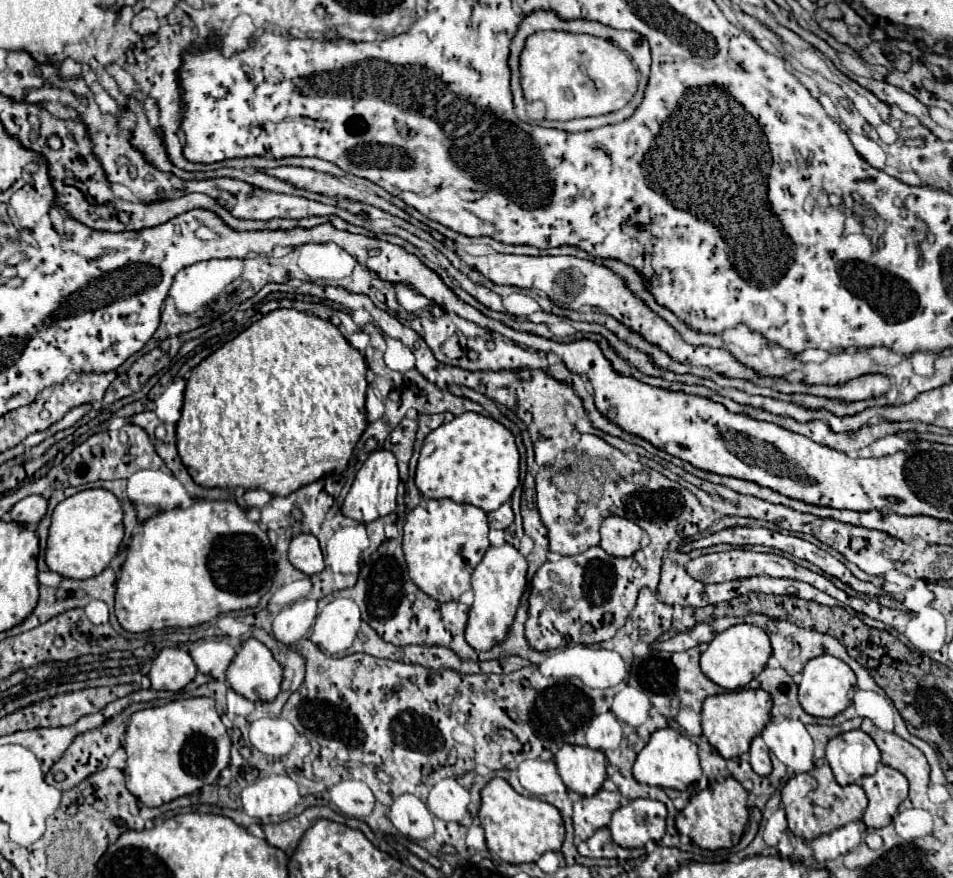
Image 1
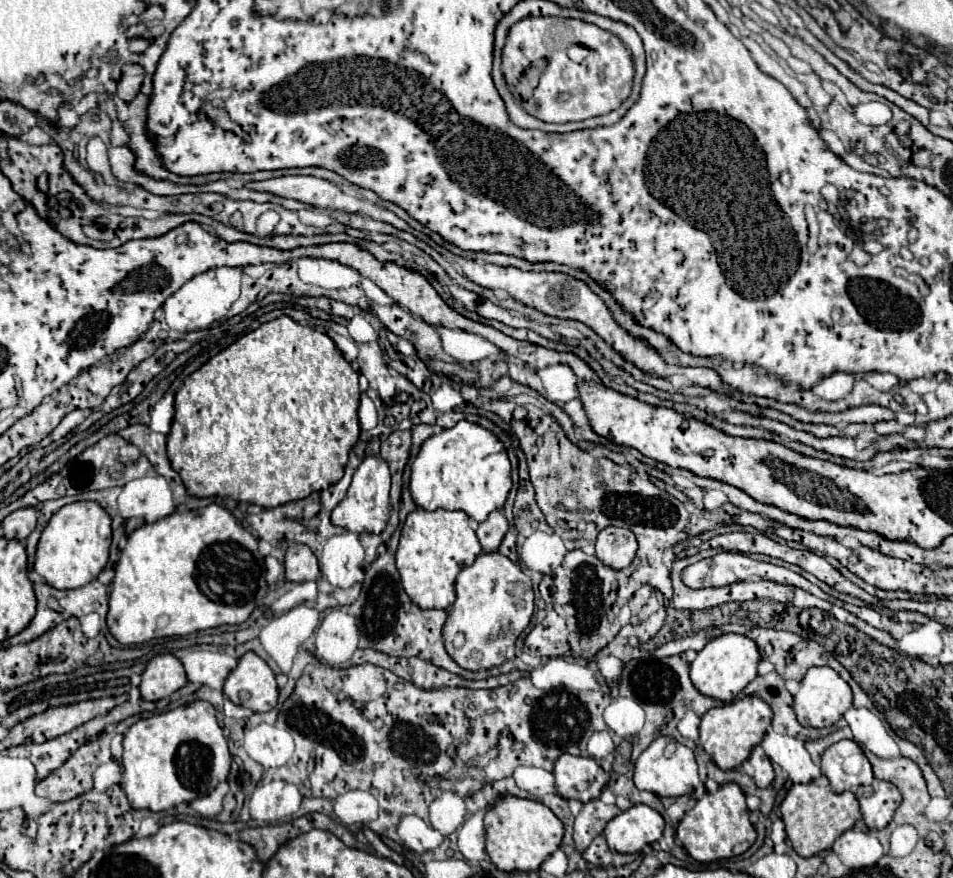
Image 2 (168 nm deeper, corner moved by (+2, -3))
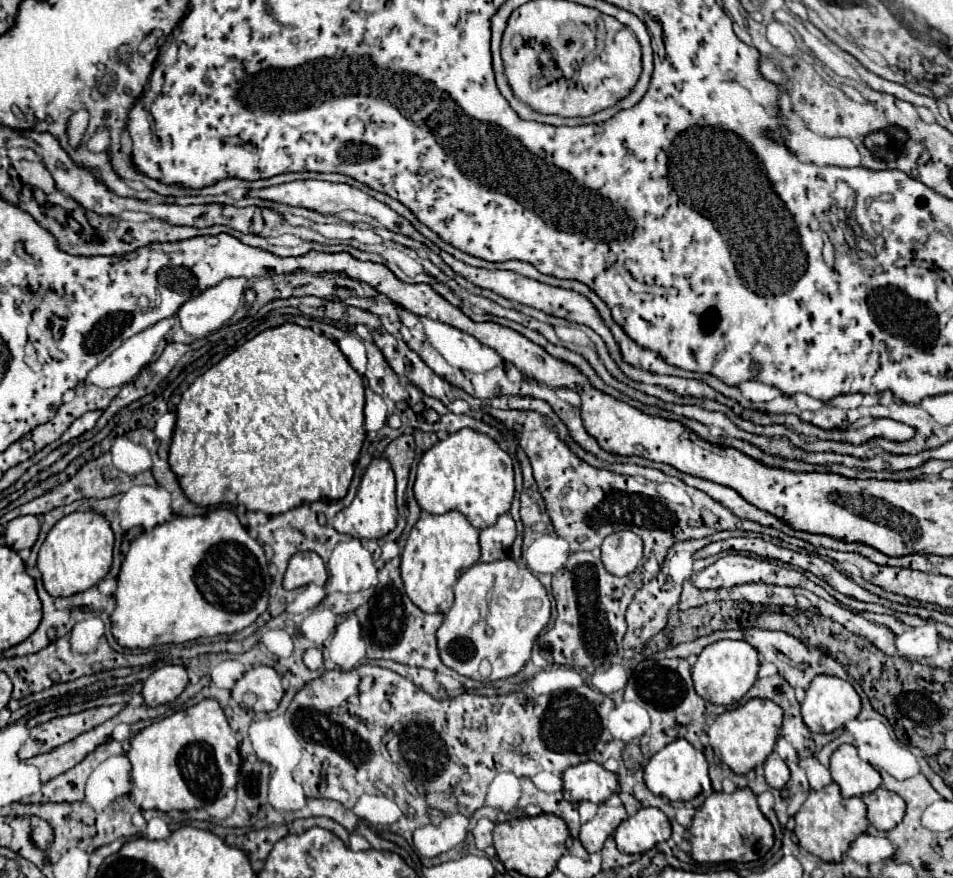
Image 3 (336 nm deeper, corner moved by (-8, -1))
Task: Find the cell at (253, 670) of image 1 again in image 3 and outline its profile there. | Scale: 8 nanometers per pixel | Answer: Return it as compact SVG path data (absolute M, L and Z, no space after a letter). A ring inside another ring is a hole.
M254 666L232 688L232 698L242 708L252 708L254 712L276 710L282 696L282 678L270 666Z

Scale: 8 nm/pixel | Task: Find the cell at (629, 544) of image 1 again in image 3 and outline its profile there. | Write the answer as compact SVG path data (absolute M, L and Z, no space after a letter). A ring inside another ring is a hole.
M632 530L612 532L602 542L602 562L614 576L632 574L642 560L644 544Z

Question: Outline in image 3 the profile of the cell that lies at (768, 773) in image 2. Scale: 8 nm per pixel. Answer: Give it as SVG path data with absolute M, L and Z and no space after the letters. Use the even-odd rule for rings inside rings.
M772 752L766 758L764 772L766 772L766 782L770 788L782 788L790 778L790 770L788 770L786 762L776 752Z

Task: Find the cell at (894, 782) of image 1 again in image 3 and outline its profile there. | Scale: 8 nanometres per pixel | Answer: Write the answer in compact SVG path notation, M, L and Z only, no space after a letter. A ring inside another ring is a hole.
M878 788L874 792L864 794L862 800L868 808L870 824L874 824L880 832L892 830L904 818L906 804L900 796L896 796L896 792L888 792L886 788Z

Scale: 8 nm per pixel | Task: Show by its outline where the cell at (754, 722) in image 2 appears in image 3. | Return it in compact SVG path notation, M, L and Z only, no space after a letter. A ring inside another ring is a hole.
M748 700L742 706L736 706L734 710L728 710L720 714L714 724L708 728L710 746L714 754L736 774L746 774L748 770L760 766L768 754L774 750L778 730L782 724L782 708L774 704L772 700Z

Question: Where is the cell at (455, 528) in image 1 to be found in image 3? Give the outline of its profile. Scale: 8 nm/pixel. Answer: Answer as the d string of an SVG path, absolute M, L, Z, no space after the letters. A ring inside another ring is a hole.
M462 512L424 514L410 530L402 552L402 580L410 600L424 612L446 614L452 608L456 578L480 560L480 530L474 528Z

